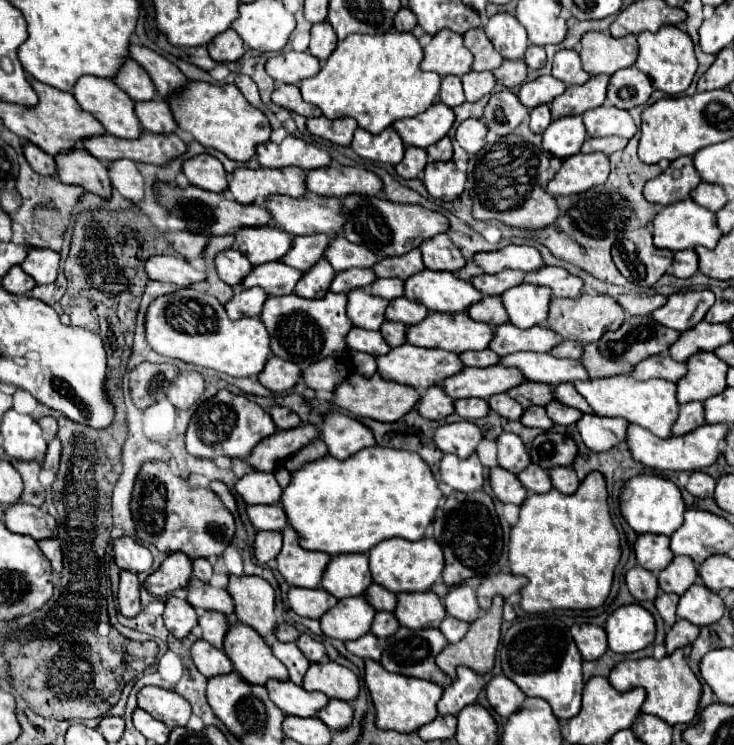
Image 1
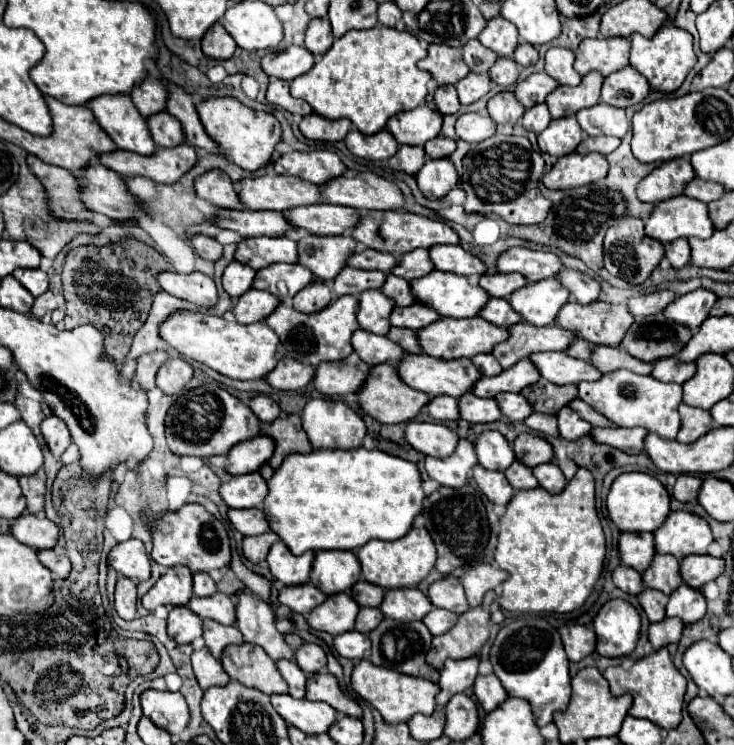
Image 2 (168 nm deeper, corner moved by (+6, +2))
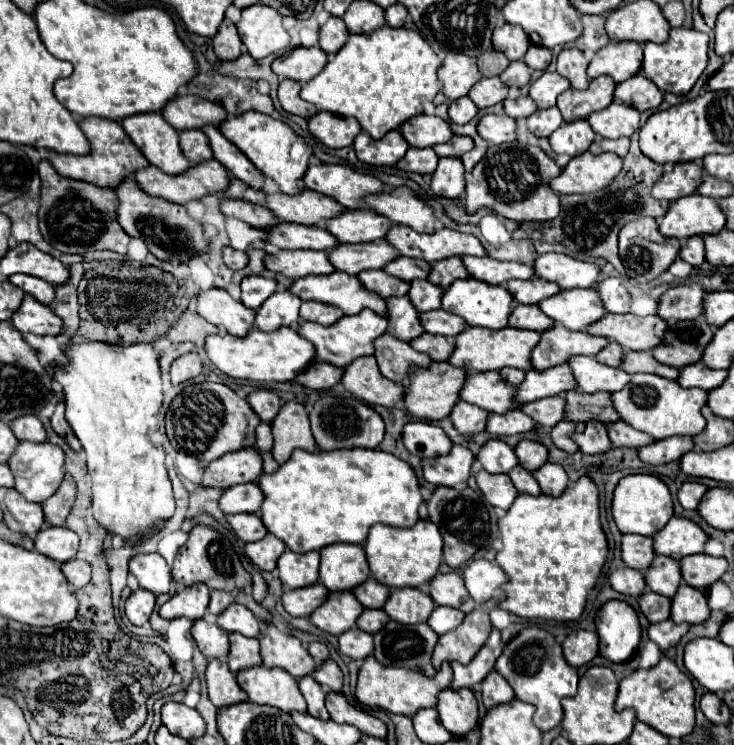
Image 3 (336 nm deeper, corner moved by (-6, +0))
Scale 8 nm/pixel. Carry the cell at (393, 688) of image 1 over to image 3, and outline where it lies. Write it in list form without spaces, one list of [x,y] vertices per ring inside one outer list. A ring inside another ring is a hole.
[[[368,656],[364,660],[364,666],[360,668],[360,674],[358,674],[356,698],[364,706],[370,706],[370,708],[384,708],[392,714],[414,716],[422,708],[436,708],[438,694],[450,686],[452,686],[452,668],[448,662],[442,664],[442,668],[436,672],[434,678],[428,678],[428,676],[408,670],[408,668],[382,666],[374,656]]]

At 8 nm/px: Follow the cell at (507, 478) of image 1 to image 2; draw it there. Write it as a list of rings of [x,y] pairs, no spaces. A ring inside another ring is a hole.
[[[476,464],[472,468],[472,476],[478,484],[478,488],[484,492],[484,496],[492,502],[492,504],[502,504],[506,506],[514,494],[514,488],[508,486],[508,480],[504,478],[502,472],[492,472],[492,470],[484,470],[480,464]]]

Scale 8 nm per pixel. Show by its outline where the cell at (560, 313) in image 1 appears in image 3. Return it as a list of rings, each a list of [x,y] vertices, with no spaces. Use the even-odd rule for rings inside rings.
[[[604,314],[586,332],[604,336],[618,342],[624,350],[650,350],[660,344],[666,322],[660,316],[634,316],[634,314]]]

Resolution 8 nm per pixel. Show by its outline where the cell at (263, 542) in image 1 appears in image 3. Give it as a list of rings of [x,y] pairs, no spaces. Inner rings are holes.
[[[266,534],[258,542],[246,544],[246,556],[256,566],[260,566],[262,570],[268,570],[268,572],[276,568],[276,562],[278,562],[278,558],[280,558],[280,554],[284,550],[286,550],[284,548],[284,542],[282,540],[276,540],[276,536],[272,536],[272,534]]]

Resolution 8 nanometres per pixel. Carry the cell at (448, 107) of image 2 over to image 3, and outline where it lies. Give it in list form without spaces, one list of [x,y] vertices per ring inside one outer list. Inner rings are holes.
[[[462,96],[460,100],[450,102],[450,110],[448,110],[450,120],[456,122],[456,124],[470,122],[476,116],[476,112],[478,112],[478,108],[476,108],[476,104],[468,96]]]

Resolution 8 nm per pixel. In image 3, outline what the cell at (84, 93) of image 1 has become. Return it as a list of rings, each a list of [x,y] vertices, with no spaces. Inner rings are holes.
[[[144,112],[144,116],[130,116],[120,122],[130,140],[144,152],[146,160],[166,174],[180,174],[190,168],[178,146],[178,132],[158,114]]]

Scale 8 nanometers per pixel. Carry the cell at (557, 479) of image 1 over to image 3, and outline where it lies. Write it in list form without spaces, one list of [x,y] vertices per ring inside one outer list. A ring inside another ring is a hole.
[[[546,462],[542,468],[534,472],[540,488],[548,496],[560,496],[568,488],[568,476],[566,470],[560,464]]]

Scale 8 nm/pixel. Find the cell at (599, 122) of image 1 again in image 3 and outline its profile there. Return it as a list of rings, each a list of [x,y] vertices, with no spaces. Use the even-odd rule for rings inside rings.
[[[612,102],[608,108],[592,114],[588,118],[592,130],[602,138],[622,138],[632,136],[638,130],[640,112],[626,104]]]

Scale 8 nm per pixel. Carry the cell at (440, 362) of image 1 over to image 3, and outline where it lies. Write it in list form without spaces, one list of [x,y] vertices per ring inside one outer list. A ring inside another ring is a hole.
[[[474,372],[466,374],[460,400],[466,400],[468,404],[480,406],[488,412],[508,412],[510,408],[516,408],[512,402],[514,386],[500,378],[498,372]]]

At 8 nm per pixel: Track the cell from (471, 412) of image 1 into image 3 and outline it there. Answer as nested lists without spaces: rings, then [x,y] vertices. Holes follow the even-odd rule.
[[[514,408],[512,412],[504,412],[504,414],[496,414],[496,412],[488,414],[486,432],[492,436],[520,434],[520,432],[528,432],[532,428],[534,428],[532,418],[528,418],[520,408]]]

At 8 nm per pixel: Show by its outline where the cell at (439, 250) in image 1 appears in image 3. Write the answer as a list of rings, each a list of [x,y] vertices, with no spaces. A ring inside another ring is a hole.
[[[462,256],[462,264],[468,268],[468,274],[472,278],[488,282],[488,284],[504,284],[512,278],[528,280],[534,274],[532,266],[520,264],[520,262],[500,262],[488,256],[482,256],[482,258]]]

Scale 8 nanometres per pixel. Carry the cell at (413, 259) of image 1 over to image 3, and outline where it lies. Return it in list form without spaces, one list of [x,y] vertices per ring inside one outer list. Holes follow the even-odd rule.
[[[452,256],[448,260],[438,260],[436,264],[432,264],[432,272],[428,274],[428,280],[440,288],[448,288],[458,278],[470,278],[458,256]]]

